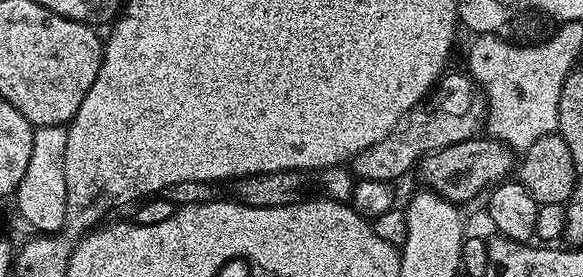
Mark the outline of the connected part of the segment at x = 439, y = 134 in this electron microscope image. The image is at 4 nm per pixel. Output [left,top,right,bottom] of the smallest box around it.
[350,74,488,183]

